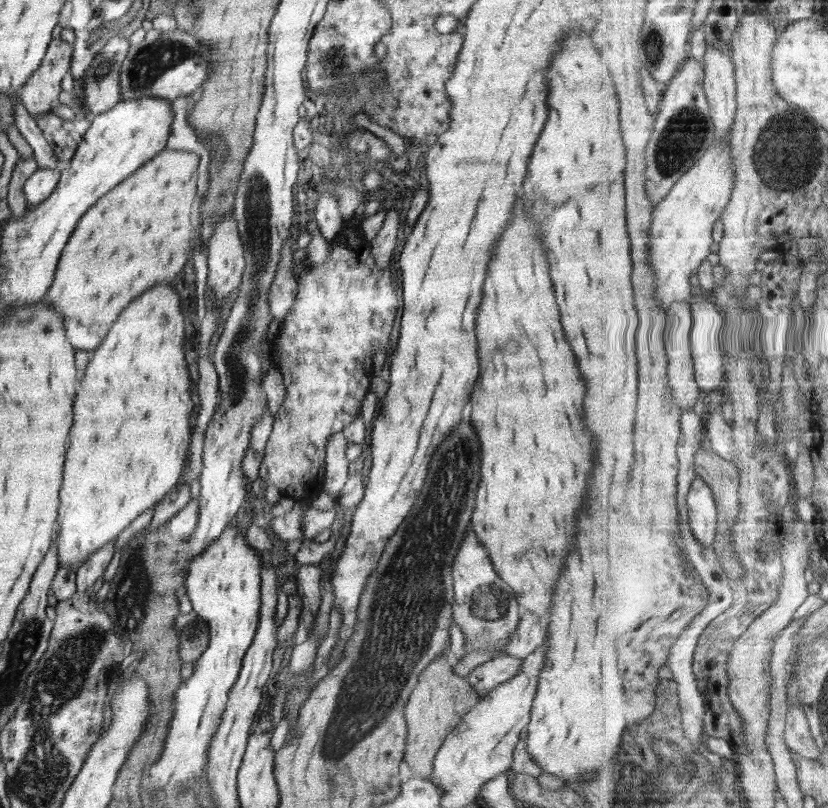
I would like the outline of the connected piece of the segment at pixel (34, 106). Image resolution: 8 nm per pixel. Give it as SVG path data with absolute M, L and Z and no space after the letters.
M53 38L48 44L40 66L21 86L21 103L32 118L53 113L53 107L59 104L62 78L71 68L73 47L69 42Z

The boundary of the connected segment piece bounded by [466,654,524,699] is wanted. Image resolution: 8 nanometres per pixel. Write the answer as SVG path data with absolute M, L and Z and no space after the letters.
M502 654L495 659L478 664L466 677L478 698L487 696L494 687L509 681L518 672L524 658Z

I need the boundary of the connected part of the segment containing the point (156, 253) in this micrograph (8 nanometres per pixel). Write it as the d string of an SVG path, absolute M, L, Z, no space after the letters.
M164 148L102 195L81 216L62 249L53 283L43 299L62 318L62 326L74 348L88 354L96 350L128 304L154 284L174 278L184 268L192 238L192 204L198 194L198 164L200 155L195 152Z

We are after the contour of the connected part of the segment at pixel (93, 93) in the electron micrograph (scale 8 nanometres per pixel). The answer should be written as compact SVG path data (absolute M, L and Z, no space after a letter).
M114 37L94 57L83 78L82 106L89 114L99 115L121 101L120 73L130 46L127 38Z

